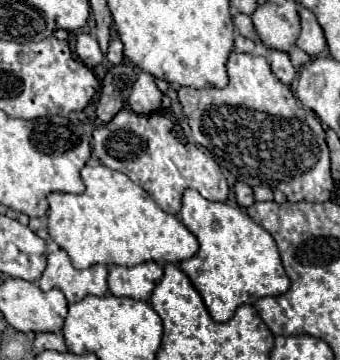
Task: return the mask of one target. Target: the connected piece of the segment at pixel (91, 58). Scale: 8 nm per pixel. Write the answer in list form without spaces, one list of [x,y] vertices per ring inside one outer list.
[[[77,33],[75,37],[75,53],[87,67],[95,67],[101,63],[103,53],[97,45],[97,41],[89,33]]]

